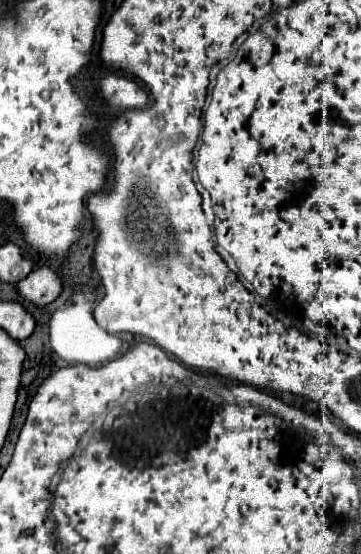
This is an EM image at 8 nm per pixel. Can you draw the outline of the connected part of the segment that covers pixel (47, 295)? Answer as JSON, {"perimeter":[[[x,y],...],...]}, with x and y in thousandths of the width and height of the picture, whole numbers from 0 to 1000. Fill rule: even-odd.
{"perimeter":[[[105,482],[78,500],[66,500],[61,507],[44,511],[44,525],[78,547],[89,547],[100,554],[122,554],[166,532],[172,511],[166,511],[166,500],[155,496],[155,489],[144,489],[133,482]]]}

